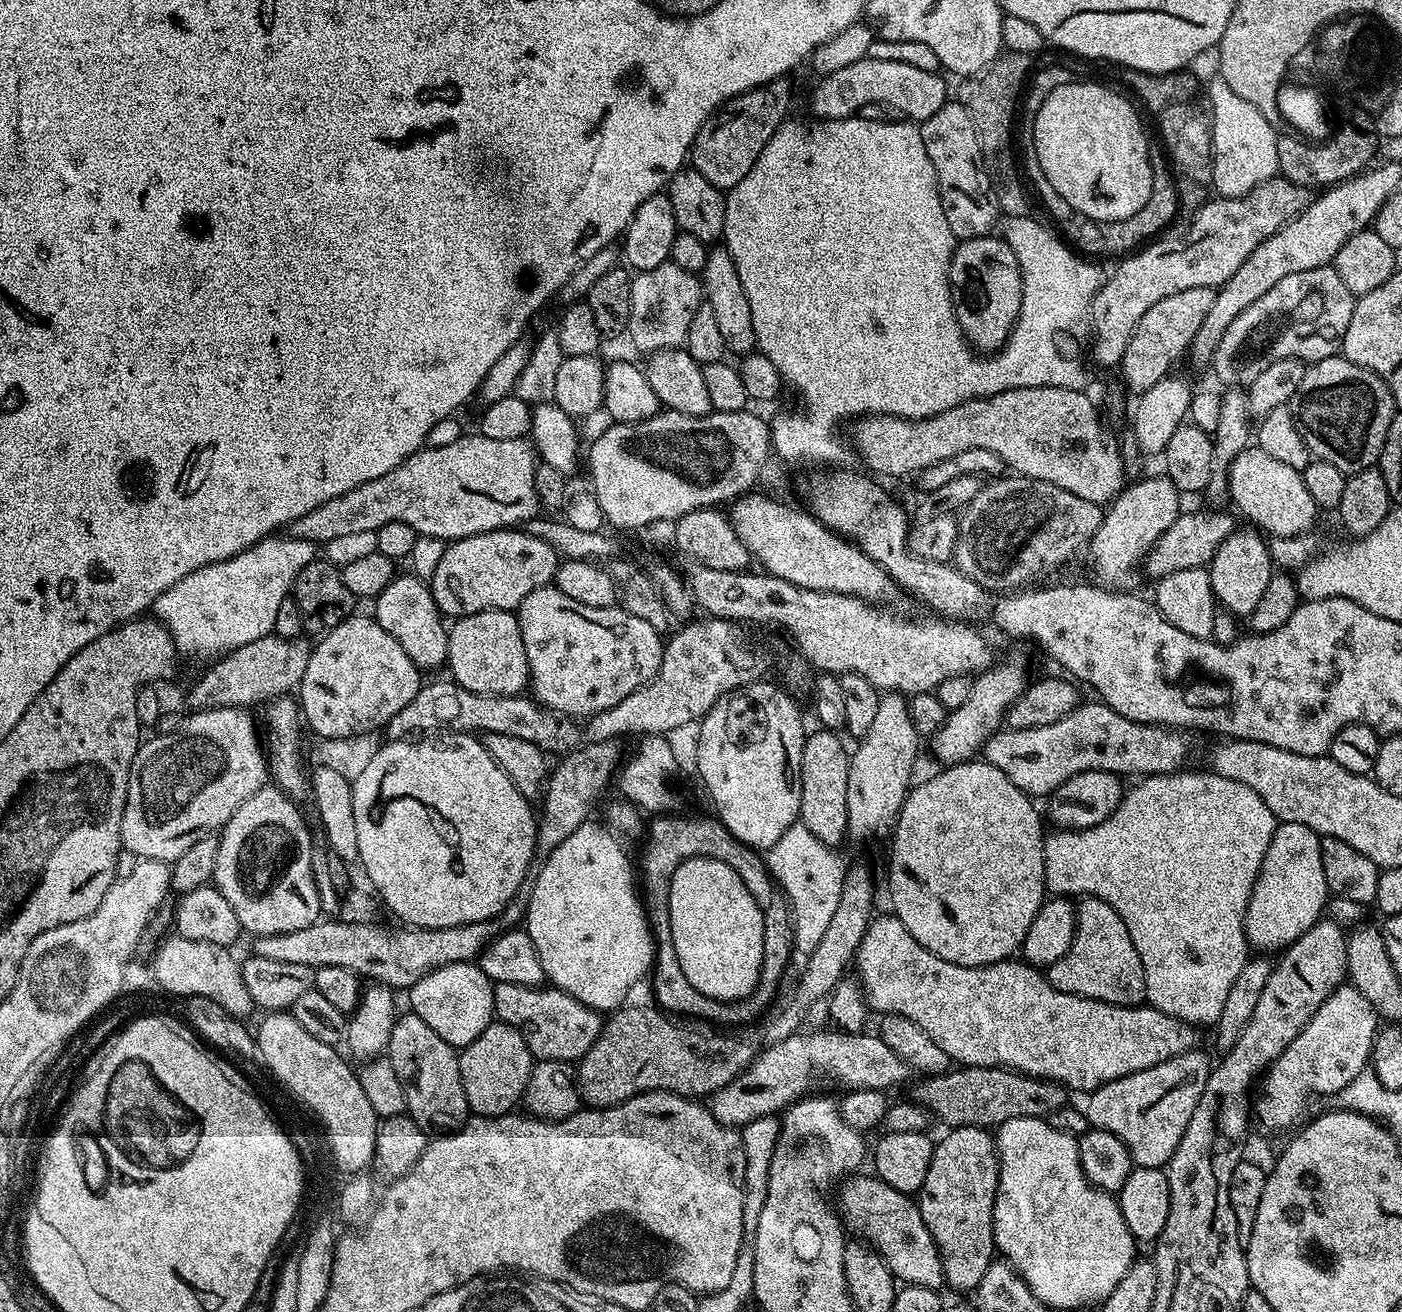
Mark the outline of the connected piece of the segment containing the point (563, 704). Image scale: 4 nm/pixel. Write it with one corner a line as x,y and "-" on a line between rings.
549,586
546,588
535,588
530,594
526,594
526,598
522,598
520,603
518,615
520,618
520,629
522,630
522,646
526,646
526,662
528,663
531,695
537,705
560,712
564,716
587,718
600,714
604,710
610,710
611,707
622,702
628,694
633,694
644,684
653,680
659,672
665,647
665,641
662,639
661,633
656,632
654,626
650,626
650,622
646,622
642,618
634,618
634,614
624,611
623,607
599,608
598,606
582,606
582,602
574,602
574,598
566,598
566,594
562,594
555,586

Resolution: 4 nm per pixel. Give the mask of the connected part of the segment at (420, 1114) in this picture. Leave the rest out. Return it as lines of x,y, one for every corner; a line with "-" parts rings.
411,1010
405,1011
405,1016
395,1017
386,1055
390,1066
394,1066
394,1074
398,1074
398,1082
402,1082
407,1113
426,1133
456,1132
470,1118
457,1049
442,1042
442,1038

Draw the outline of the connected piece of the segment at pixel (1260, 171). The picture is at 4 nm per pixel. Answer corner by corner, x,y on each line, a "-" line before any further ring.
1218,72
1206,82
1206,96
1212,113
1213,124
1213,176
1212,186
1221,197
1232,199
1242,197
1262,182
1273,179
1280,169
1278,162
1275,125
1256,106
1250,106
1245,99
1234,94

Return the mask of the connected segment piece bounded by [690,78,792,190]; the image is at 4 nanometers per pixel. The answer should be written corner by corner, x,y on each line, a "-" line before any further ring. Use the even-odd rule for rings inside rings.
784,78
774,80
762,88
751,88
749,92
743,92
733,100
727,100
724,107
716,109
712,117
700,127
690,149
690,164
698,170
698,174
702,174
702,178
706,178
706,182
721,190
727,190
738,186
738,182
742,182
742,178
750,174
750,166
758,162
758,154
762,154
766,142
770,142
772,135
789,115
788,107
792,104
792,92
788,89
788,82

